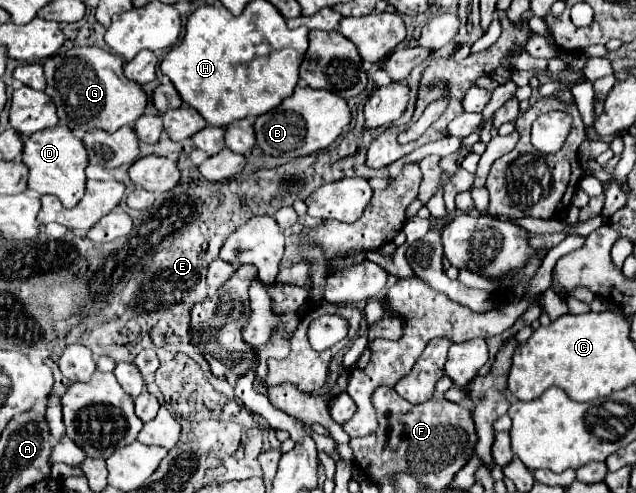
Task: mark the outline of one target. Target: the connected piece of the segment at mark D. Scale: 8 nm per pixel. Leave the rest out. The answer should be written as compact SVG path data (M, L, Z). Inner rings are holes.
M56 125L54 129L42 129L30 135L22 149L22 161L30 169L28 189L40 195L56 195L66 207L74 207L82 199L86 183L84 167L88 165L88 155L82 141L76 139L66 125Z

